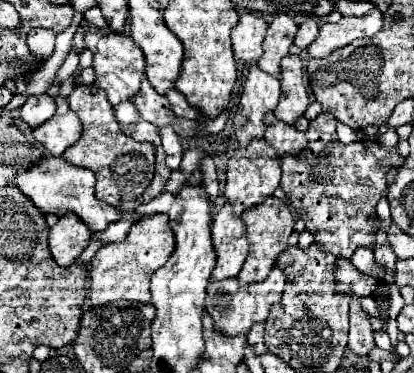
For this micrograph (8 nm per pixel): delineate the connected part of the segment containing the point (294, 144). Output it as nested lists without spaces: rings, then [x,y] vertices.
[[[266,114],[266,142],[276,150],[278,156],[298,156],[304,152],[304,146],[308,146],[308,140],[302,132],[298,132],[294,126],[288,126],[274,118],[274,114]]]

